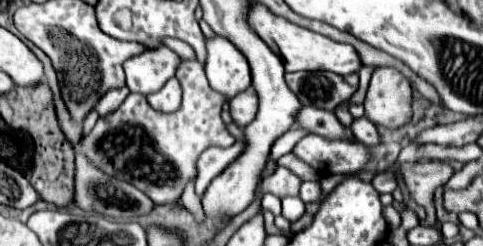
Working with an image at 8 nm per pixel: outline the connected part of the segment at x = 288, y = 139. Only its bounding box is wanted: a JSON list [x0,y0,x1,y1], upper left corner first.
[269,129,307,161]

